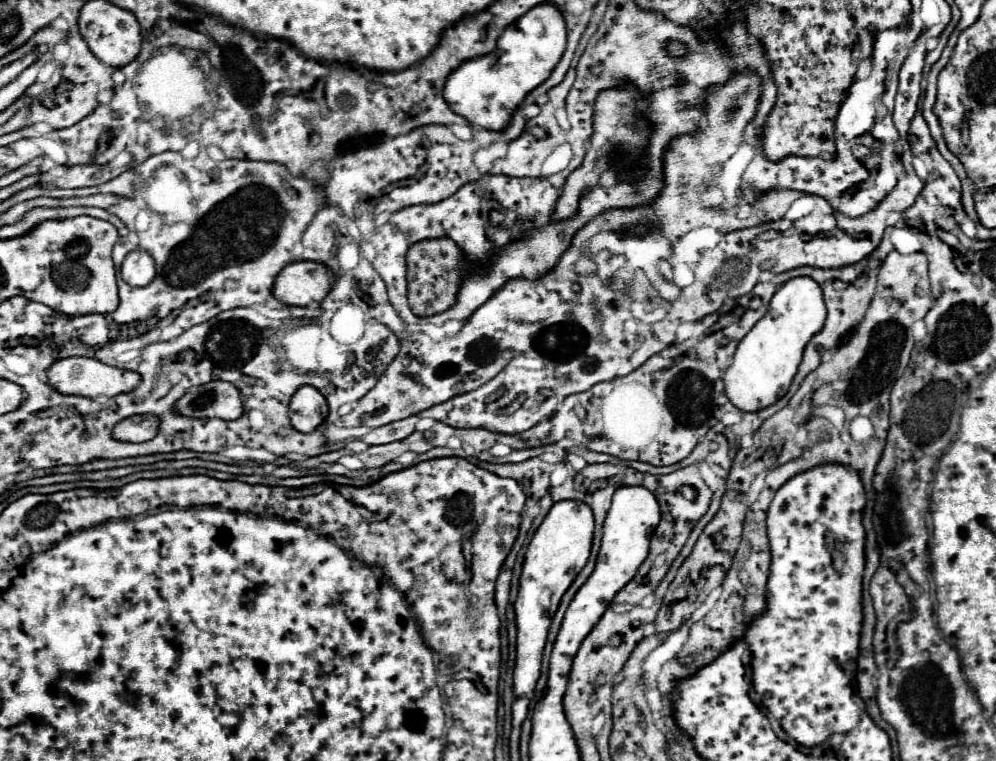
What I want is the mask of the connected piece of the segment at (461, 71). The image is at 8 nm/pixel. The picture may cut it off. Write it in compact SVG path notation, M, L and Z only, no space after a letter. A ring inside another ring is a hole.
M535 5L517 23L509 25L497 39L497 51L481 55L477 59L463 61L453 73L449 73L443 89L447 105L463 115L469 123L499 131L505 127L515 107L519 107L529 91L541 85L553 67L559 63L567 45L567 25L557 5Z

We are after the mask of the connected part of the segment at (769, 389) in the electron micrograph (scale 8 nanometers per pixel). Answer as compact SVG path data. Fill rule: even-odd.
M793 277L785 281L773 295L769 311L739 341L731 365L723 375L729 401L741 411L759 411L781 399L801 363L803 349L809 339L823 329L825 303L823 291L811 277Z

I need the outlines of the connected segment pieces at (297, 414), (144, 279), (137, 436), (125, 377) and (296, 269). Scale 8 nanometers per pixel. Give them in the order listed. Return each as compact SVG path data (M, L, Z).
M303 385L295 391L289 401L289 419L291 425L301 433L311 433L327 419L327 401L319 389Z
M131 251L123 265L121 265L121 277L125 283L133 287L145 287L153 281L155 277L155 263L153 257L145 251Z
M133 415L125 421L119 421L113 427L113 439L117 441L131 441L131 443L143 443L157 435L159 421L153 415Z
M67 357L67 359L59 359L55 361L49 369L47 369L47 381L49 385L53 385L53 389L57 389L63 395L81 395L81 397L89 397L95 399L99 395L119 395L119 393L127 393L133 391L141 377L133 371L123 371L117 367L109 367L97 359L89 359L89 357Z
M295 261L285 265L281 273L277 275L277 281L273 281L273 297L277 297L285 305L295 307L307 307L309 303L319 303L325 299L325 295L331 289L331 273L325 265L313 263L313 261Z

